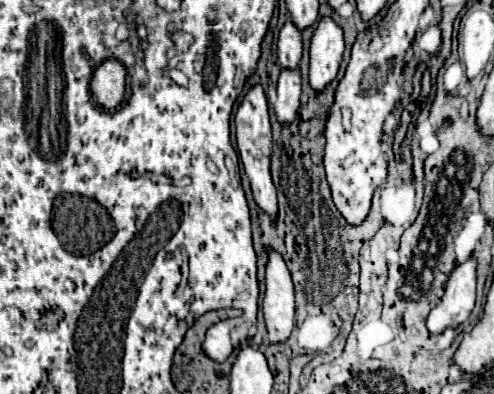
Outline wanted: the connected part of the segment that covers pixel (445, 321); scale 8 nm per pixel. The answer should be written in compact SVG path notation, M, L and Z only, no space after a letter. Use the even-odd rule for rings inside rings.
M470 258L468 262L452 270L442 300L426 320L428 332L442 334L448 328L462 326L474 308L474 300L476 300L476 262L474 258Z

